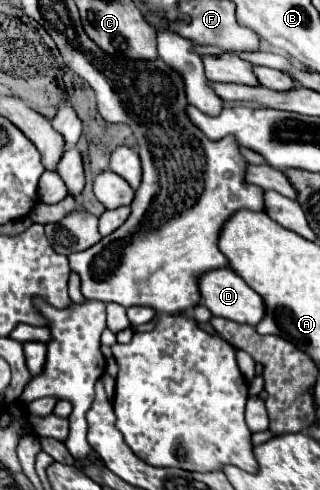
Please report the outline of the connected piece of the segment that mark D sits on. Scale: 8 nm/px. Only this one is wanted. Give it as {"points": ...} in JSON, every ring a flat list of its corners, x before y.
{"points":[[227,267,213,269,213,271,199,275,197,285,199,285,201,303,213,313,213,317,223,317,223,319,229,319,235,323,245,323,245,325,257,325,265,315,263,299,239,275,235,275]]}

